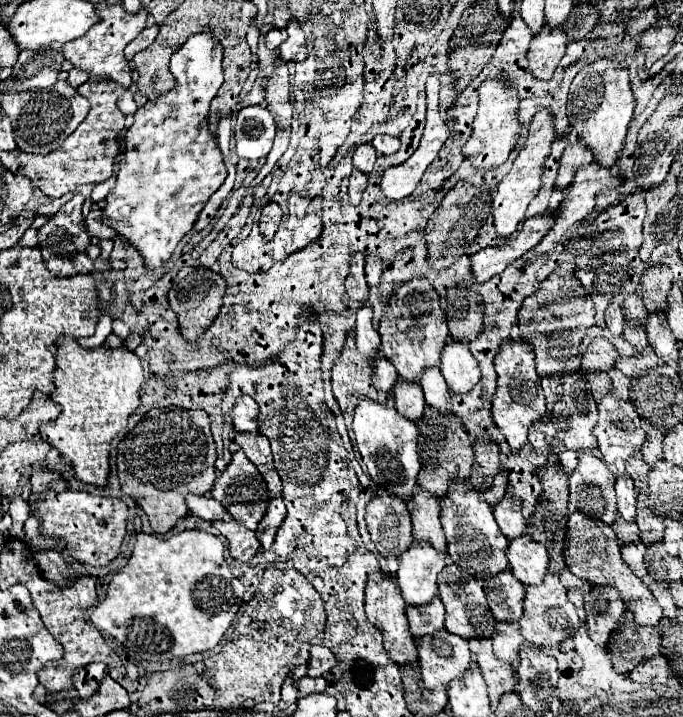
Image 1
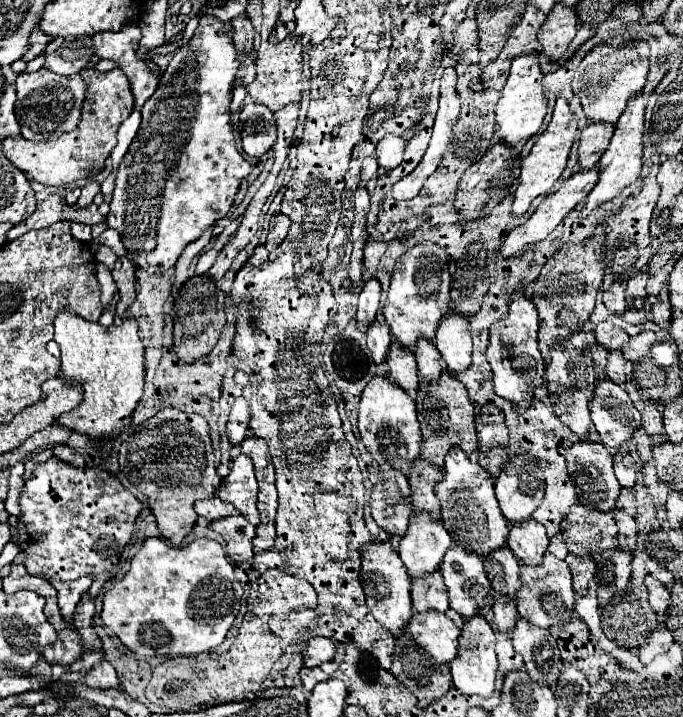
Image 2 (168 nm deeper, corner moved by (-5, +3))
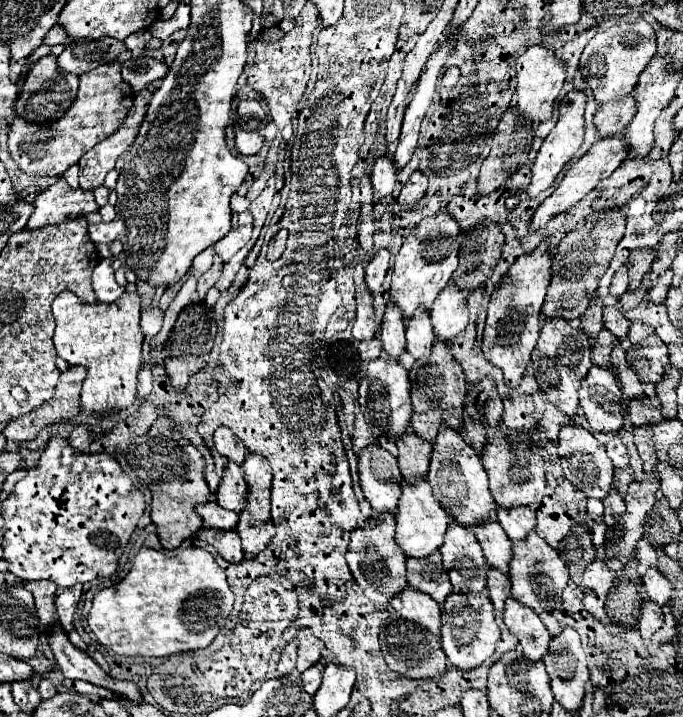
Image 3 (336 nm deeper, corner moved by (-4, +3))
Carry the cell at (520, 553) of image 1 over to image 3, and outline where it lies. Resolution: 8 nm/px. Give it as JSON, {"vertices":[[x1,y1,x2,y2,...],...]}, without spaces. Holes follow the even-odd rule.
{"vertices":[[498,508,498,522,510,540,524,540,526,534,536,526,536,518,530,508]]}

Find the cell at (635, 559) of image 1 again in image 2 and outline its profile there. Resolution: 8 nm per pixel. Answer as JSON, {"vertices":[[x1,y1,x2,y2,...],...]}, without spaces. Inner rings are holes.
{"vertices":[[617,512,615,514,615,522,617,522,617,528,619,528,619,544,633,552,637,548,637,526,635,526,635,520,627,514,627,512]]}

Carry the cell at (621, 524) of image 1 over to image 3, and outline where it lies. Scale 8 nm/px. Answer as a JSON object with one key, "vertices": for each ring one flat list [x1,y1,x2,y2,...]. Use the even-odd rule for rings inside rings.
{"vertices":[[616,468,614,470,614,488,624,496,628,490,628,482,634,478,632,468]]}

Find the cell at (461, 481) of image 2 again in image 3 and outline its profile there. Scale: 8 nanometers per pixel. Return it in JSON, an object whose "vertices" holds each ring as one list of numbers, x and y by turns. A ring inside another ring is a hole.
{"vertices":[[442,424,442,428,438,430,438,436,432,444,432,454,430,454,430,468,428,468,428,482,432,484,434,496,438,498,438,502,442,504,442,508,460,524,476,524,482,518,492,518,496,512,496,504,492,494,488,492,488,476,482,468,482,462,478,458,478,454,474,452,472,446,468,446,464,442,464,438,458,434,458,430,454,428,446,428]]}

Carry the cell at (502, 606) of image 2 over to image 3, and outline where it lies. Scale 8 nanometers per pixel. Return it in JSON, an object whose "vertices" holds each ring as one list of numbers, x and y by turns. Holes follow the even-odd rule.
{"vertices":[[488,570,488,576,486,576,486,592,494,604,494,608,498,612,504,610,504,602,506,598,510,596,510,580,504,572,498,572,498,570]]}

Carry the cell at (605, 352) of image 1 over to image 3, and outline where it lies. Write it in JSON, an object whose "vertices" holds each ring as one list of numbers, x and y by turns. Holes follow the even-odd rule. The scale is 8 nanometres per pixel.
{"vertices":[[608,306,608,308,604,308,604,326,606,326,618,340,622,340,622,338,626,338,626,334,628,334,630,322,626,320,626,316,624,316,622,310,618,310,618,308,614,308,614,306]]}

